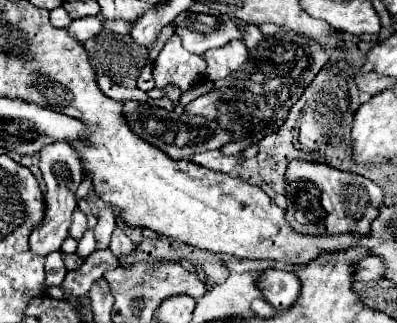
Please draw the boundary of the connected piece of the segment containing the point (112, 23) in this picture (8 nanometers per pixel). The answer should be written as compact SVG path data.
M104 20L102 26L104 26L104 30L114 32L114 34L128 34L128 30L130 30L130 22L126 22L126 20Z

